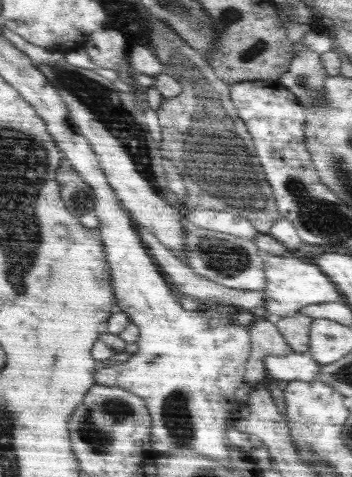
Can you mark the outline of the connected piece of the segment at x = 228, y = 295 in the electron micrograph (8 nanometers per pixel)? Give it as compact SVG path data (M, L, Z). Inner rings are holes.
M142 228L141 235L145 239L146 246L150 247L150 254L154 255L155 263L160 268L162 275L166 278L169 284L176 286L176 289L187 296L199 301L202 306L211 304L224 304L228 306L238 307L241 310L250 311L253 308L262 308L266 305L264 300L264 292L250 290L236 290L236 288L228 288L221 284L216 284L204 276L200 276L194 272L192 268L184 264L184 262L176 258L149 230Z

